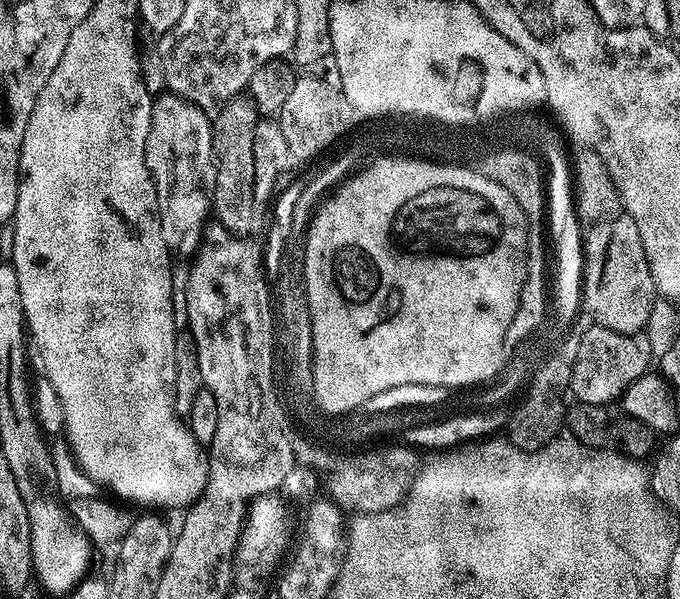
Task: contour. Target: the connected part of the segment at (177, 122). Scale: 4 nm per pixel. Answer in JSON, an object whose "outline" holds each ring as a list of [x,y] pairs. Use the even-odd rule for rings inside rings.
{"outline":[[[159,95],[152,103],[152,125],[142,155],[152,175],[152,189],[156,191],[156,215],[160,218],[162,238],[173,257],[195,257],[206,240],[204,227],[213,215],[215,188],[212,125],[209,113],[180,96]]]}

